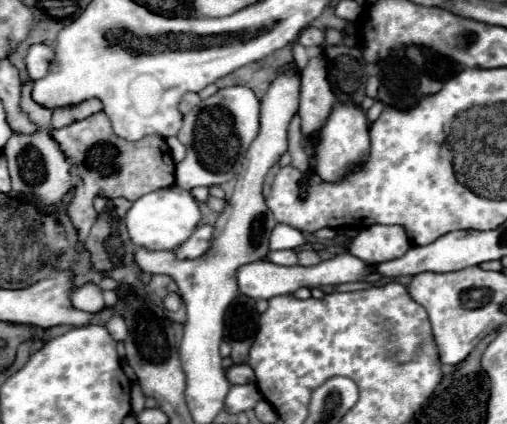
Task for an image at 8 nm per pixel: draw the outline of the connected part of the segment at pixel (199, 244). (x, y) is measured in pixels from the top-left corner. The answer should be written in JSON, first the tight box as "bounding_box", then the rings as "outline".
{"bounding_box":[173,225,211,259],"outline":[[[199,225],[185,243],[173,249],[173,255],[179,259],[197,259],[207,253],[207,247],[211,247],[211,225]]]}

